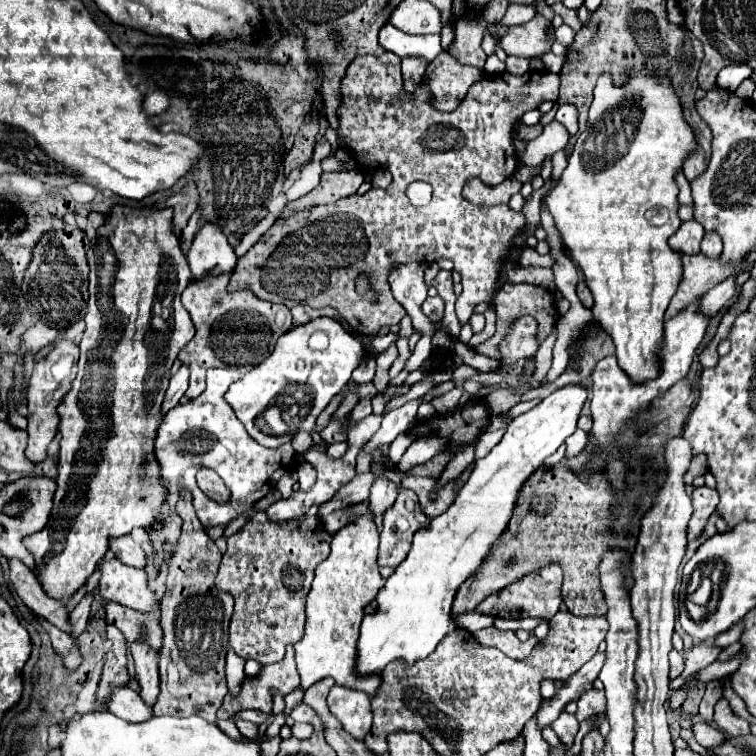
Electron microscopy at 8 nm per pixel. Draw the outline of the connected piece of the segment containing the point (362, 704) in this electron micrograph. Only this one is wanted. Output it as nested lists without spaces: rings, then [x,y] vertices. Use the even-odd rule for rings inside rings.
[[[335,684],[329,692],[327,704],[331,714],[355,738],[365,738],[371,730],[371,700],[365,692]]]

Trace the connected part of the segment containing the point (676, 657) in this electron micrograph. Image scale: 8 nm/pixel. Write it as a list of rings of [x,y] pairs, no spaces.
[[[673,650],[669,654],[669,660],[671,660],[671,678],[681,676],[681,672],[683,672],[683,654],[677,652],[677,650]]]

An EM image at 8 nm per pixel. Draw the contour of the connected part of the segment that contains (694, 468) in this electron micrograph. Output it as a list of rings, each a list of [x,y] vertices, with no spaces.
[[[697,456],[697,458],[693,458],[691,460],[691,464],[689,464],[689,468],[687,468],[687,472],[685,472],[685,484],[691,484],[693,482],[693,478],[695,476],[699,476],[699,474],[705,474],[707,472],[707,458],[703,456]]]

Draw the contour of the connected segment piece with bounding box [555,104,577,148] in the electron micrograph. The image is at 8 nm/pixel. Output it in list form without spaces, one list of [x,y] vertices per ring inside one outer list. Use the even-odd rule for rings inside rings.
[[[561,104],[559,106],[559,110],[557,110],[557,116],[555,116],[555,120],[557,122],[561,122],[565,128],[567,128],[567,132],[573,136],[571,140],[569,140],[569,148],[575,144],[575,134],[577,134],[577,110],[571,106],[571,104]]]

